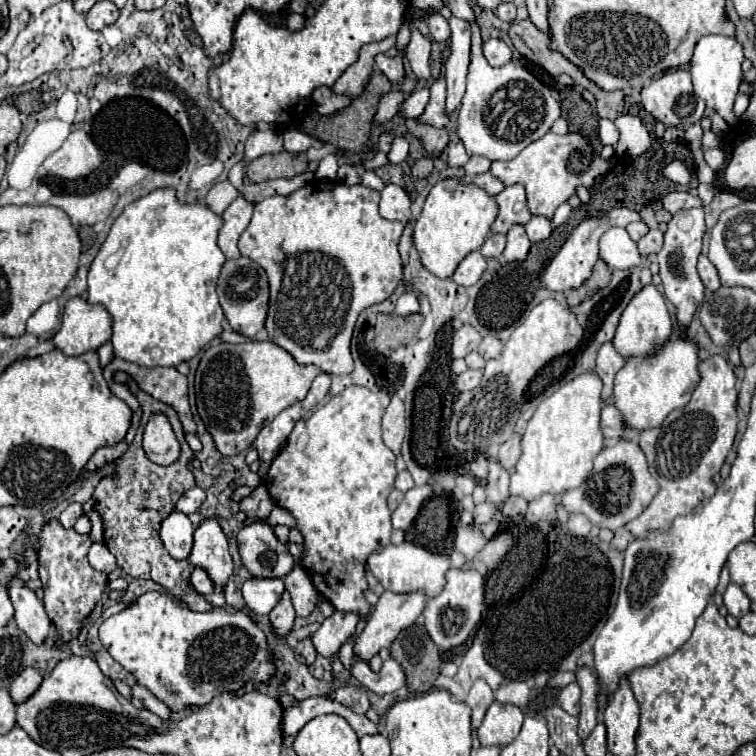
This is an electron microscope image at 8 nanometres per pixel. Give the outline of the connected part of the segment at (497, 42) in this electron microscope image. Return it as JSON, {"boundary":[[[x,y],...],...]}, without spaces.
{"boundary":[[[490,39],[484,43],[484,57],[492,67],[502,67],[512,59],[512,51],[502,39]]]}

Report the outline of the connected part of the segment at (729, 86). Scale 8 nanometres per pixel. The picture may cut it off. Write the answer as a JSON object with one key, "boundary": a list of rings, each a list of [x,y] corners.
{"boundary":[[[706,35],[698,41],[694,57],[690,61],[690,73],[692,73],[692,83],[694,83],[694,93],[700,95],[700,99],[704,99],[706,105],[710,105],[712,109],[716,109],[726,121],[734,121],[734,113],[732,113],[732,105],[742,81],[742,65],[744,61],[744,53],[742,53],[742,45],[726,35]]]}

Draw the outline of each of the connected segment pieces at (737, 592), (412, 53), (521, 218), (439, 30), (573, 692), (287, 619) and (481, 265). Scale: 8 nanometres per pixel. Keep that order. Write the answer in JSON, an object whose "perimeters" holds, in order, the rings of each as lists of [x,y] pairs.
{"perimeters":[[[[730,583],[728,589],[726,589],[726,593],[724,593],[724,605],[726,605],[728,613],[730,613],[732,617],[736,617],[736,619],[740,619],[742,615],[746,615],[746,613],[750,611],[750,599],[748,599],[746,593],[744,593],[738,585],[734,585],[734,583]]],[[[412,27],[412,39],[406,47],[406,59],[410,61],[412,71],[416,73],[418,79],[428,79],[430,77],[430,39],[424,37],[416,27]]],[[[510,185],[504,187],[502,193],[498,193],[496,203],[500,207],[496,221],[492,223],[492,233],[508,233],[510,225],[514,223],[528,223],[528,219],[532,217],[528,213],[528,205],[526,205],[526,193],[522,185]]],[[[440,13],[428,15],[426,23],[428,23],[430,39],[432,39],[434,43],[444,43],[444,41],[450,39],[450,25],[448,25],[448,21],[446,21]]],[[[570,683],[560,691],[558,705],[570,715],[580,713],[580,687],[578,687],[578,683]]],[[[288,591],[284,593],[284,597],[280,599],[280,603],[272,609],[270,613],[270,625],[272,625],[272,633],[280,639],[286,639],[288,633],[292,631],[294,627],[294,619],[296,619],[296,613],[294,613],[294,607],[290,603],[290,595]]],[[[472,251],[458,265],[456,273],[452,275],[452,281],[456,281],[458,285],[474,285],[482,277],[484,269],[486,269],[486,259],[482,257],[480,251]]]]}

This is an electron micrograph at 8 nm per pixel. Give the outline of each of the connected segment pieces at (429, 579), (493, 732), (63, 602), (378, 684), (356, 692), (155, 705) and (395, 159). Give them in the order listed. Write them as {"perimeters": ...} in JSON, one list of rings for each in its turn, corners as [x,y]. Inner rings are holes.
{"perimeters":[[[[404,541],[400,545],[388,545],[380,553],[372,553],[368,557],[368,569],[384,585],[386,591],[412,593],[412,591],[422,589],[426,593],[426,597],[434,597],[444,587],[446,571],[450,569],[450,559],[446,555],[434,555],[434,553],[426,551],[424,547]]],[[[494,701],[488,707],[486,717],[478,729],[478,739],[484,747],[492,747],[492,745],[504,747],[516,739],[522,721],[524,721],[524,711],[520,707],[502,705]]],[[[56,519],[46,523],[40,533],[38,571],[44,589],[44,607],[58,633],[58,643],[54,647],[66,645],[78,635],[82,621],[92,613],[108,583],[108,575],[88,565],[87,553],[91,545],[88,535],[78,535],[74,529],[64,529]]],[[[386,659],[382,663],[382,669],[376,671],[376,673],[370,669],[370,665],[366,661],[354,663],[352,665],[352,677],[358,679],[368,691],[374,691],[374,693],[380,693],[380,695],[394,693],[396,689],[406,685],[404,671],[402,671],[400,663],[394,661],[394,659]]],[[[346,685],[346,687],[340,687],[336,691],[332,691],[330,695],[332,699],[340,701],[342,705],[348,705],[352,711],[356,711],[358,715],[364,715],[368,709],[370,709],[370,701],[368,701],[368,695],[362,687],[354,687],[354,685]]],[[[134,685],[134,687],[132,687],[132,693],[143,702],[146,709],[156,713],[160,719],[164,719],[164,721],[170,719],[170,709],[146,689],[146,687],[142,687],[142,685]]],[[[394,137],[394,141],[390,143],[390,151],[388,151],[388,163],[396,165],[402,163],[408,155],[408,141],[404,137]]]]}

